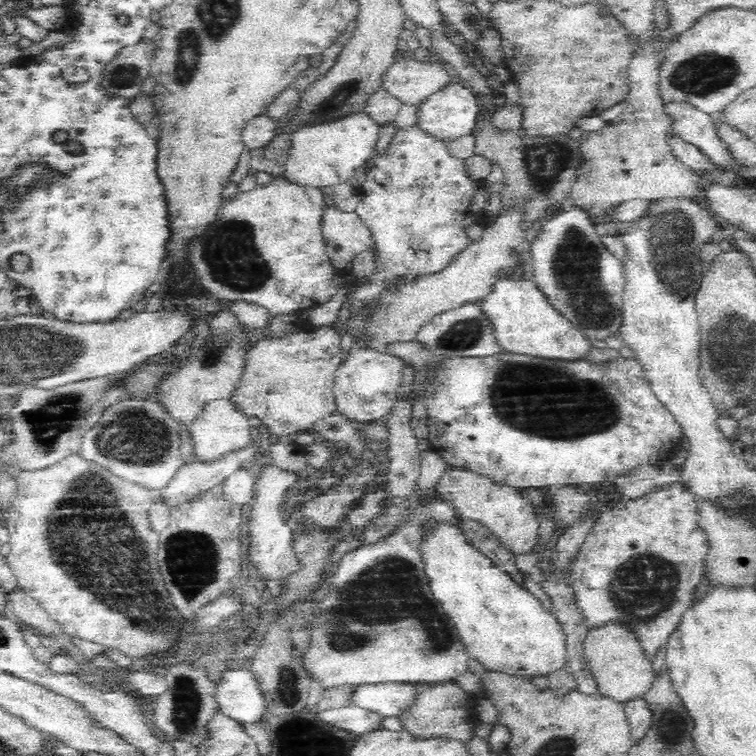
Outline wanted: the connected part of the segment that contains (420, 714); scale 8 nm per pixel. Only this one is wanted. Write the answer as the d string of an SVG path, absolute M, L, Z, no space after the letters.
M452 681L417 683L417 685L419 690L417 703L399 716L403 728L418 735L449 735L451 738L461 738L467 743L473 735L473 728L470 728L470 725L464 721L464 716L474 706L473 701L467 700Z

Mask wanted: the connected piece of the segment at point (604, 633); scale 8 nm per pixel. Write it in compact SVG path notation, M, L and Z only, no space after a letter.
M612 620L598 626L590 626L584 642L587 663L597 682L597 690L612 698L626 702L642 698L654 680L650 655L642 646L640 634L628 622Z

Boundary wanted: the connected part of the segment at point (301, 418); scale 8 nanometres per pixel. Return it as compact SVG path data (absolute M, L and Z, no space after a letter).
M329 326L300 332L297 336L284 337L282 340L264 340L250 349L245 355L242 377L239 379L234 394L228 399L234 409L244 418L256 417L266 425L274 440L294 435L299 430L308 430L311 425L326 414L337 410L331 390L334 372L343 362L346 354L340 345L338 333L331 332Z

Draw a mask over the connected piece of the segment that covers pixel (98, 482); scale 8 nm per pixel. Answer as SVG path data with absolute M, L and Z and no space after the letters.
M73 454L50 468L20 471L16 477L15 498L12 499L6 514L7 519L3 523L9 530L10 543L10 551L5 558L14 578L16 578L17 586L38 600L50 618L56 621L64 634L70 637L77 636L104 647L118 649L133 660L150 658L156 654L172 654L176 650L176 644L180 642L178 636L182 636L184 628L189 630L190 625L193 626L192 621L182 616L182 613L174 606L171 592L165 587L165 580L157 562L159 533L153 529L149 515L154 500L156 500L156 490L138 482L122 480L110 471L88 463L78 454Z

